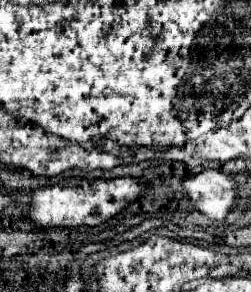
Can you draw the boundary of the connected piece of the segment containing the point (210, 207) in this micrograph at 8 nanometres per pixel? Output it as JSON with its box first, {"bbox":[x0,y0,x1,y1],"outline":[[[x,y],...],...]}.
{"bbox":[182,169,234,221],"outline":[[[204,169],[182,179],[182,189],[188,201],[208,219],[222,221],[234,205],[234,183],[218,169]]]}

